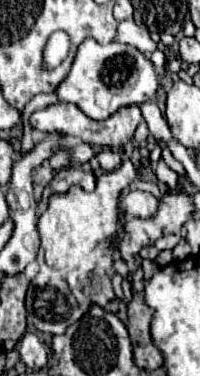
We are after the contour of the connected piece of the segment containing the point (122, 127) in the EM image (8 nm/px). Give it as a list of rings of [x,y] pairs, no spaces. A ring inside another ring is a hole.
[[[55,104],[55,106],[47,106],[43,110],[37,110],[31,114],[29,124],[31,128],[41,130],[43,134],[61,134],[61,136],[77,136],[83,142],[91,144],[91,146],[107,146],[107,148],[119,148],[125,146],[131,138],[133,132],[137,128],[137,124],[141,122],[141,110],[139,108],[121,108],[115,116],[107,118],[107,120],[93,120],[89,118],[81,108],[77,108],[75,104]]]

